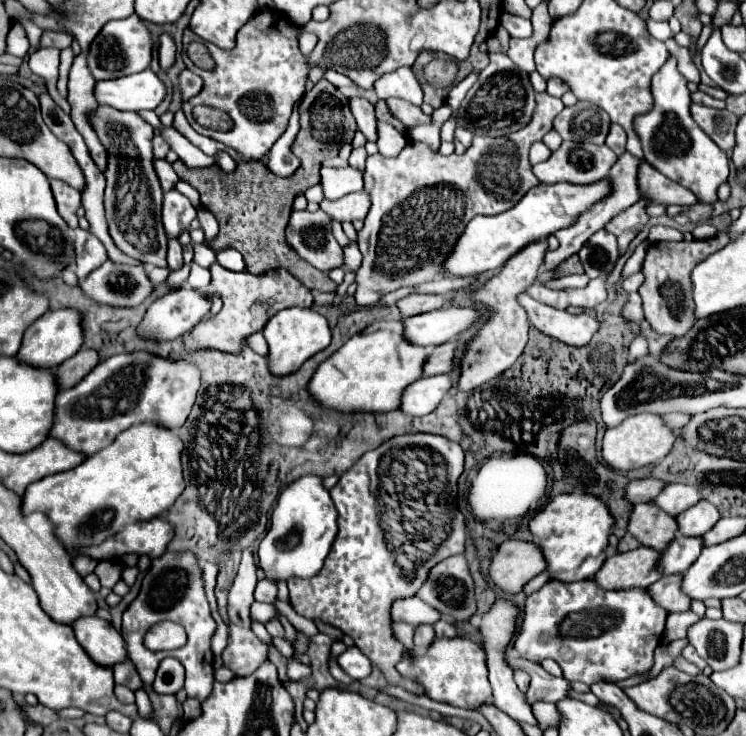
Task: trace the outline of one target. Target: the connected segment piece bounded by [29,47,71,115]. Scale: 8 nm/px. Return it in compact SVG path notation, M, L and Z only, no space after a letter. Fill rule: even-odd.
M45 47L45 49L39 49L35 55L31 53L29 55L29 69L43 77L45 83L47 83L47 91L51 93L53 100L70 115L71 106L67 101L67 98L62 96L56 88L57 83L57 69L59 69L59 49L55 47Z

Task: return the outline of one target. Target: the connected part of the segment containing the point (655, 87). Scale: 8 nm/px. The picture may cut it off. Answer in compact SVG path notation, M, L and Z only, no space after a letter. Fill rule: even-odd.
M671 55L669 61L653 75L651 83L655 107L647 115L639 115L635 119L635 131L641 137L645 161L661 171L671 181L681 183L691 189L699 201L713 203L717 201L717 189L729 177L729 157L725 151L711 141L703 129L689 115L689 89L685 77L677 69L677 59Z

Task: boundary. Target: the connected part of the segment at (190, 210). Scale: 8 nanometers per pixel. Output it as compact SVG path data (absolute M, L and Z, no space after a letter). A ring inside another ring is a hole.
M167 191L163 199L163 225L169 237L179 237L185 229L189 229L189 223L195 219L195 207L187 197L181 197L181 193Z

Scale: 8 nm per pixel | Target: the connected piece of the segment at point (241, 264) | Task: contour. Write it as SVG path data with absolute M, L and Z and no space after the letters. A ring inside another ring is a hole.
M223 249L217 253L217 263L229 271L245 271L245 261L239 251Z

